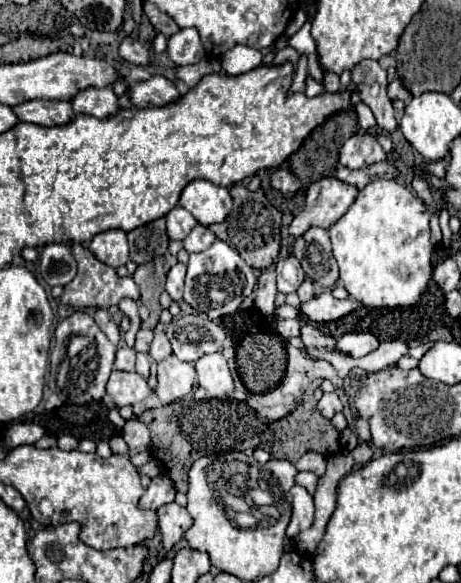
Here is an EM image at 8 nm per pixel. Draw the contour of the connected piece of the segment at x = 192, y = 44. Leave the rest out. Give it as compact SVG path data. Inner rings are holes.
M184 28L184 30L176 32L174 36L170 36L166 52L168 52L170 60L176 62L178 66L196 64L206 56L196 28Z

